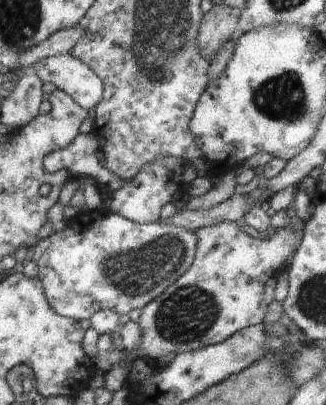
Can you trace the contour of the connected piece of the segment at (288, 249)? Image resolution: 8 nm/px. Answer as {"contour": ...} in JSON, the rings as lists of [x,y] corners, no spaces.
{"contour":[[[223,221],[195,230],[199,242],[194,265],[161,296],[142,309],[138,321],[142,328],[140,345],[138,350],[127,351],[126,354],[131,361],[141,358],[152,363],[165,354],[193,352],[205,346],[222,343],[240,330],[263,322],[269,306],[275,302],[275,290],[279,274],[284,271],[285,260],[299,250],[304,229],[295,230],[289,225],[276,229],[270,239],[260,239],[249,236],[236,223]]]}

